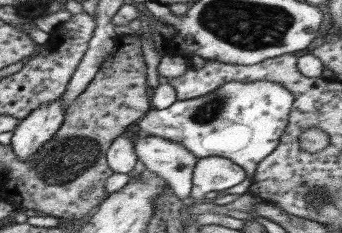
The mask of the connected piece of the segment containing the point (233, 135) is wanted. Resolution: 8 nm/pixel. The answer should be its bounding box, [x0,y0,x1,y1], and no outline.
[134,80,294,178]

